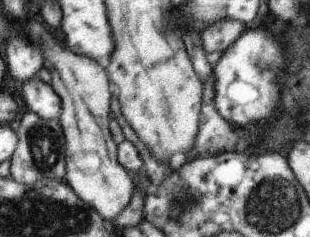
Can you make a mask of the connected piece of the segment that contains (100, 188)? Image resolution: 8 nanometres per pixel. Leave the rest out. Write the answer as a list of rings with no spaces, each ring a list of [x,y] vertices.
[[[29,20],[27,37],[33,45],[43,49],[45,65],[53,75],[53,87],[62,99],[60,123],[67,141],[67,175],[75,193],[91,205],[107,221],[115,221],[121,211],[131,203],[135,195],[135,183],[126,167],[118,159],[117,143],[109,131],[109,113],[111,113],[111,85],[107,71],[91,57],[77,55],[66,45],[61,45],[53,33],[39,23]]]

